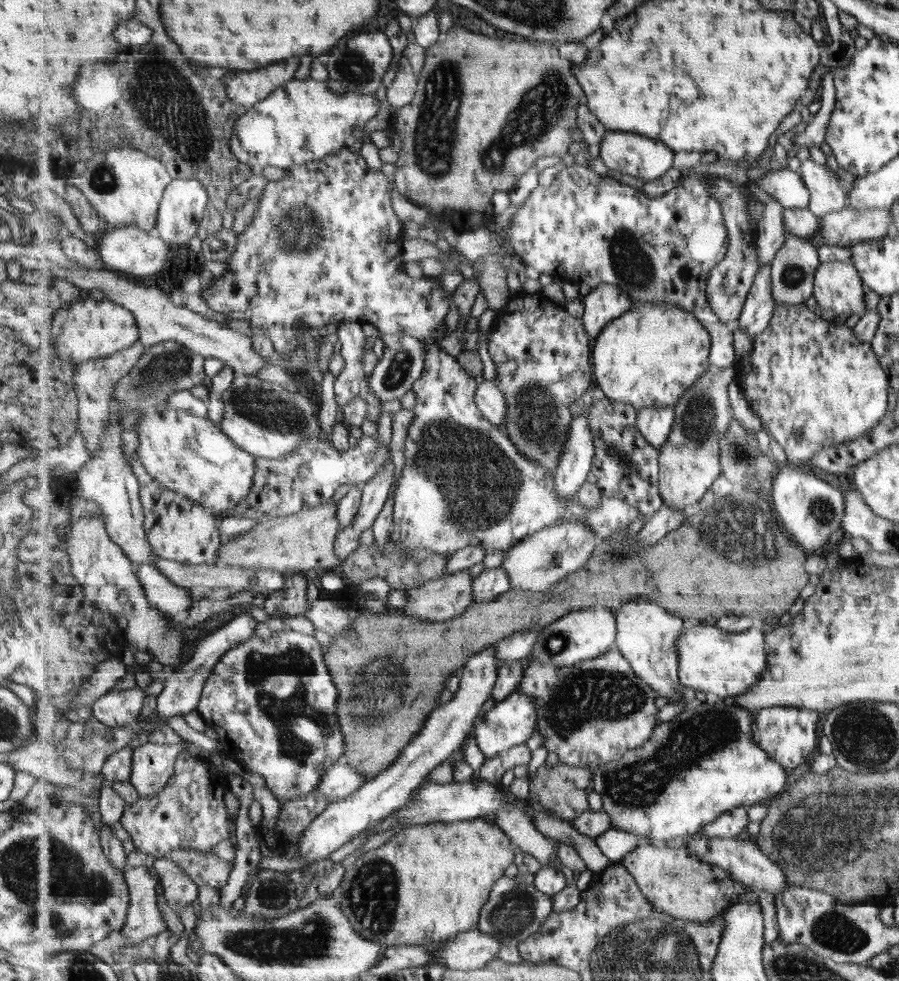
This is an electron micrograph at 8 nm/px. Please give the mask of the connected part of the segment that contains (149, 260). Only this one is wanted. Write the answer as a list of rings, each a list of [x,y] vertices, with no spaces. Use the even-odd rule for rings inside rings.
[[[129,225],[126,227],[109,227],[103,232],[97,250],[104,261],[105,268],[109,271],[116,271],[126,277],[151,276],[157,274],[166,258],[169,255],[169,244],[163,238],[156,238],[149,235],[146,230]]]

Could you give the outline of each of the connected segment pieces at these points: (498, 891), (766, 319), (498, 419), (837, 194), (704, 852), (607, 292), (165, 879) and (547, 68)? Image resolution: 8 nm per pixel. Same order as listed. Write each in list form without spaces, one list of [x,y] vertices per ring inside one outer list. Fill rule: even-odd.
[[[522,877],[501,878],[493,887],[489,901],[481,908],[478,929],[500,941],[501,949],[496,960],[520,964],[526,962],[520,954],[519,946],[525,943],[547,920],[554,910],[554,897],[541,892],[536,884],[524,882]]]
[[[771,264],[761,267],[751,287],[742,316],[737,321],[739,328],[744,330],[751,341],[770,326],[777,308],[771,278]]]
[[[484,380],[478,387],[476,403],[482,411],[482,415],[496,427],[504,429],[507,424],[507,411],[509,411],[507,398],[500,390],[497,382]]]
[[[805,159],[801,162],[799,172],[811,191],[808,208],[815,215],[823,217],[848,207],[846,190],[841,188],[839,180],[825,166],[816,163],[813,159]]]
[[[697,834],[691,837],[688,849],[707,863],[713,864],[718,871],[731,875],[737,886],[747,885],[753,888],[755,893],[767,891],[775,896],[775,894],[785,893],[790,886],[785,870],[780,864],[769,859],[755,841],[741,841],[737,838],[710,840]]]
[[[603,283],[582,298],[584,313],[581,316],[586,332],[593,342],[605,326],[622,317],[633,306],[631,295],[613,284]]]
[[[168,856],[157,858],[154,868],[160,877],[164,898],[169,908],[177,913],[186,906],[192,906],[193,900],[197,900],[199,896],[199,885],[191,876]]]
[[[453,28],[447,36],[445,42],[439,42],[427,50],[427,62],[425,68],[421,71],[421,82],[419,82],[419,92],[415,94],[411,104],[403,106],[396,111],[396,119],[393,118],[393,125],[389,129],[393,130],[402,138],[402,152],[396,162],[395,171],[396,189],[401,195],[404,195],[409,201],[425,208],[428,212],[445,212],[447,208],[463,208],[469,210],[469,220],[465,222],[467,230],[475,228],[484,228],[483,224],[487,222],[487,214],[493,214],[491,208],[491,198],[495,192],[509,192],[517,186],[517,181],[521,176],[529,172],[535,160],[563,157],[569,152],[571,143],[575,142],[571,136],[572,128],[577,128],[577,104],[585,104],[585,90],[577,82],[577,78],[571,72],[571,62],[569,58],[563,60],[559,56],[559,50],[553,44],[541,44],[541,42],[531,42],[527,38],[509,38],[509,40],[499,40],[499,38],[487,38],[483,34],[473,34],[467,28]],[[495,158],[493,166],[487,166],[487,160]]]

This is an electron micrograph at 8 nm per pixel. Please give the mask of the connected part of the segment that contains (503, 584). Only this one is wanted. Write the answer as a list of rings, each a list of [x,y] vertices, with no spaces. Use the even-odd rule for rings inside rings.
[[[501,566],[484,569],[473,581],[475,603],[493,602],[509,590],[511,590],[511,580],[507,570]]]

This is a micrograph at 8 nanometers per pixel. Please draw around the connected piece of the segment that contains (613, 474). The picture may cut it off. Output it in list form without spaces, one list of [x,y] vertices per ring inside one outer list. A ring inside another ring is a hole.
[[[608,397],[594,399],[589,408],[589,423],[595,437],[595,459],[592,473],[603,495],[623,498],[651,516],[664,504],[660,489],[660,452],[641,434],[635,406]]]

